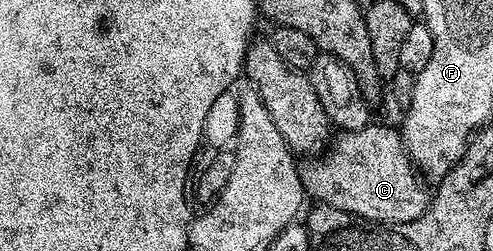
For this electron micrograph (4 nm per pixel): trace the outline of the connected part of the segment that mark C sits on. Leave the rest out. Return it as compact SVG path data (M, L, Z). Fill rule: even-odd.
M369 125L356 131L339 131L322 154L304 158L298 164L301 185L310 198L311 195L315 198L316 204L324 203L333 209L341 209L369 223L412 223L426 213L429 191L423 188L424 180L417 174L407 155L402 134L396 128L394 131L391 127L375 126Z

